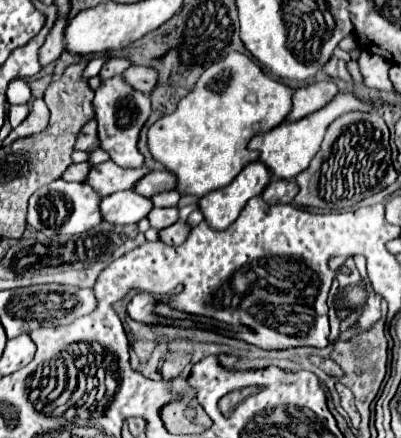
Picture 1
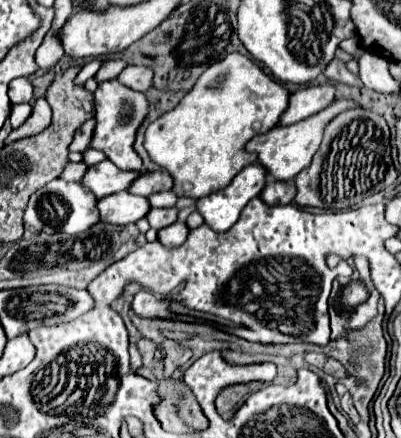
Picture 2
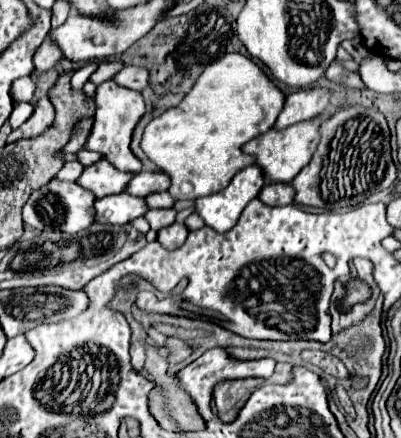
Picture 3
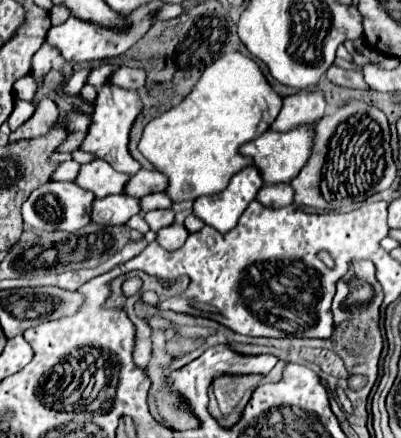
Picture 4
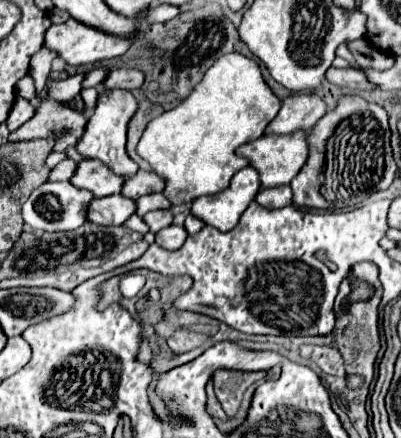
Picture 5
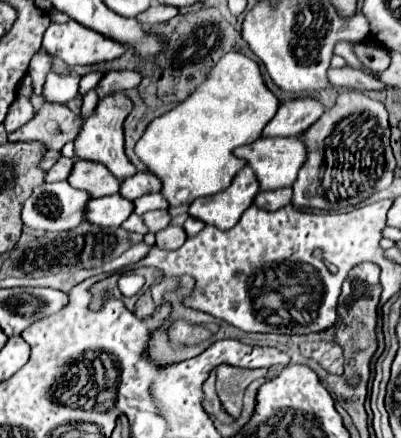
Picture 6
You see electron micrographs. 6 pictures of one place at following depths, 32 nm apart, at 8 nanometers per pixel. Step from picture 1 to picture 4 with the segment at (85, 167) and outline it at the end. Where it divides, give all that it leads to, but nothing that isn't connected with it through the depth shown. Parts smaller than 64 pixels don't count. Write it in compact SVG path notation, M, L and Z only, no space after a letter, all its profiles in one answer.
M74 160L62 162L60 168L54 172L52 180L70 180L72 182L78 176L78 172L80 172L80 164L78 162L74 162Z

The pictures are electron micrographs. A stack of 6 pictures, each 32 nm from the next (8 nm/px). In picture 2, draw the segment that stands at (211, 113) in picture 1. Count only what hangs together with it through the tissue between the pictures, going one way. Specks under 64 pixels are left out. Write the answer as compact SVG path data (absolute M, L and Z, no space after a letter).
M232 52L224 60L212 64L172 112L160 116L148 126L144 146L150 158L166 172L170 172L170 176L174 178L174 192L178 196L188 194L190 198L202 198L226 188L244 166L256 162L256 154L246 152L244 146L250 138L268 132L280 122L282 112L286 112L288 108L288 98L290 92L282 84L266 76L248 56Z

